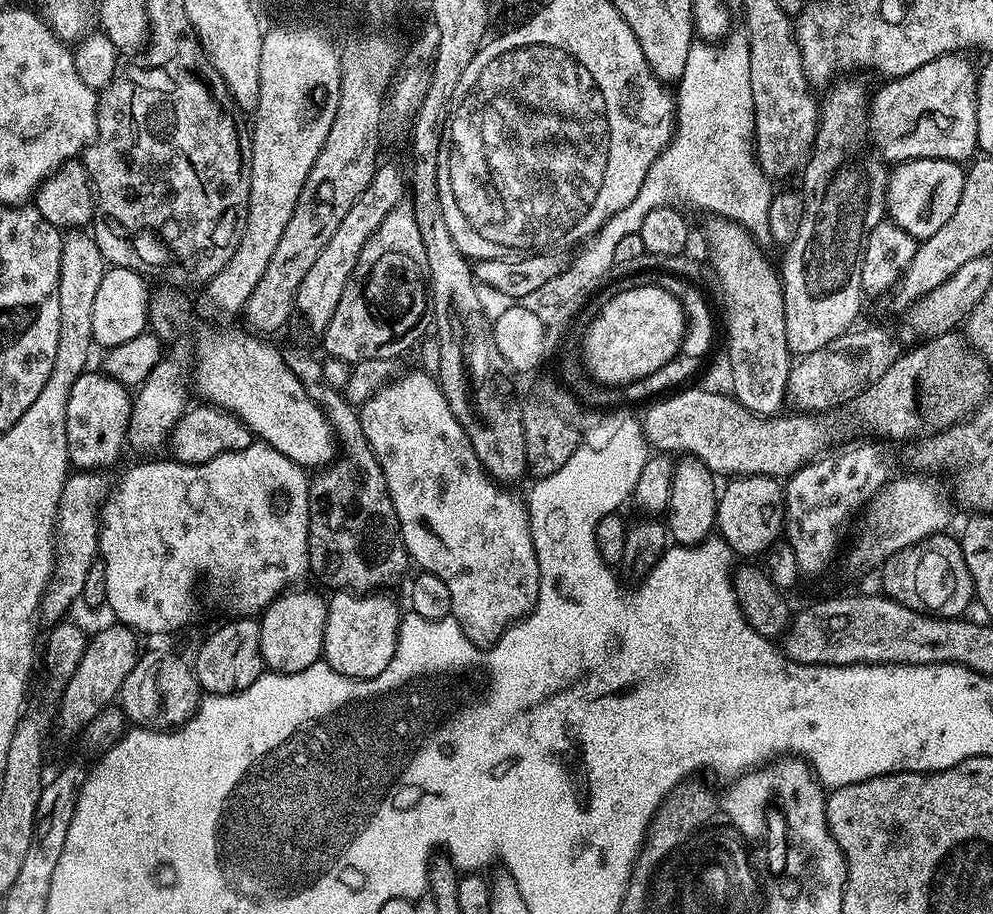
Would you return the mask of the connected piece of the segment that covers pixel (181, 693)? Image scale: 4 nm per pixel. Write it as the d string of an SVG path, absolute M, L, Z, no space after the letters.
M145 651L120 687L118 704L135 727L160 730L165 726L182 725L192 719L201 699L202 689L195 671L189 665L187 668L172 652Z

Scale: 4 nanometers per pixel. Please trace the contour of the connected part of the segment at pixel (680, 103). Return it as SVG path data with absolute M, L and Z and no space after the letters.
M729 31L723 37L725 40L721 44L697 43L694 50L688 53L686 70L682 70L682 78L678 81L678 87L674 92L672 141L650 166L646 178L642 178L642 186L638 189L638 194L634 194L634 202L630 202L630 206L618 210L618 214L611 216L583 245L585 248L576 257L574 255L571 257L568 268L562 274L558 274L558 278L550 278L546 286L538 286L534 294L519 297L518 302L523 308L538 314L541 318L549 318L548 316L556 312L558 319L562 322L567 321L573 315L577 305L601 283L599 280L614 268L616 264L614 246L618 246L618 241L626 238L626 234L639 232L642 218L646 218L650 210L671 205L675 201L672 200L675 196L681 196L682 199L689 200L700 208L706 208L712 212L710 214L735 220L757 238L769 235L768 219L774 184L767 173L760 168L754 151L756 136L754 99L750 88L750 46L747 35L743 31L731 32Z

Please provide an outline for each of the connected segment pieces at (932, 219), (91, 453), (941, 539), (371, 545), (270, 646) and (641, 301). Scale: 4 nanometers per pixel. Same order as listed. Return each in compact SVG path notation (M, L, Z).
M905 160L897 163L888 174L887 215L918 242L930 238L958 207L964 174L965 169L954 160Z
M85 370L74 382L74 390L70 390L70 402L66 406L66 442L68 443L68 459L77 469L100 470L108 468L120 456L124 444L129 443L128 423L132 418L132 401L129 389L110 378L103 371Z
M933 534L914 546L898 550L886 562L883 595L905 604L915 612L939 614L944 618L960 618L974 600L974 589L966 558L955 535Z
M296 352L293 356L287 357L287 362L294 378L302 382L302 390L306 390L306 394L310 394L312 401L324 411L324 417L327 418L335 443L338 445L338 455L311 477L308 486L308 567L311 575L316 575L328 590L343 590L357 594L388 590L388 587L398 583L403 578L404 571L410 568L410 557L400 533L398 514L394 510L394 502L386 486L384 471L362 430L360 413L345 400L341 389L326 382L319 359L315 360L304 352Z
M289 590L277 596L259 617L260 645L267 671L294 674L306 670L306 666L321 659L328 600L316 592L296 591Z
M656 284L621 287L601 306L584 334L582 359L587 375L600 386L625 386L653 374L682 352L684 311L678 298Z

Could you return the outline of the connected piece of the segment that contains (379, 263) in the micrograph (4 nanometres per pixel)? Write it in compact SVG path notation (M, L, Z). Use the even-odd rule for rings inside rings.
M401 202L394 206L394 210L390 210L390 214L386 214L386 218L382 218L382 222L378 226L378 230L374 230L374 234L370 234L370 238L366 242L366 246L362 246L362 254L358 254L358 262L354 266L354 270L350 274L350 278L346 282L346 286L342 290L342 299L338 302L338 310L334 310L334 318L330 318L330 326L324 331L322 337L322 345L324 344L324 352L339 359L344 359L348 364L353 365L363 360L382 360L392 362L395 356L400 356L412 343L415 345L421 339L420 327L424 324L424 319L430 316L430 293L428 291L428 279L430 278L430 265L426 262L426 246L422 246L422 233L418 231L418 221L414 218L414 210L411 203Z

